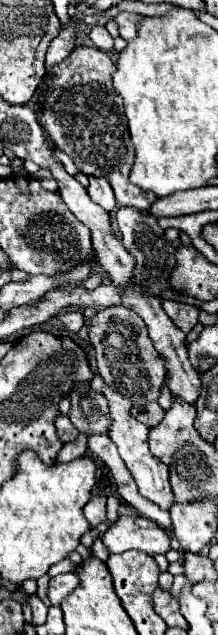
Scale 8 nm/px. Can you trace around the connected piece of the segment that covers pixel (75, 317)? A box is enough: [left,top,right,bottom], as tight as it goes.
[59,311,83,333]

